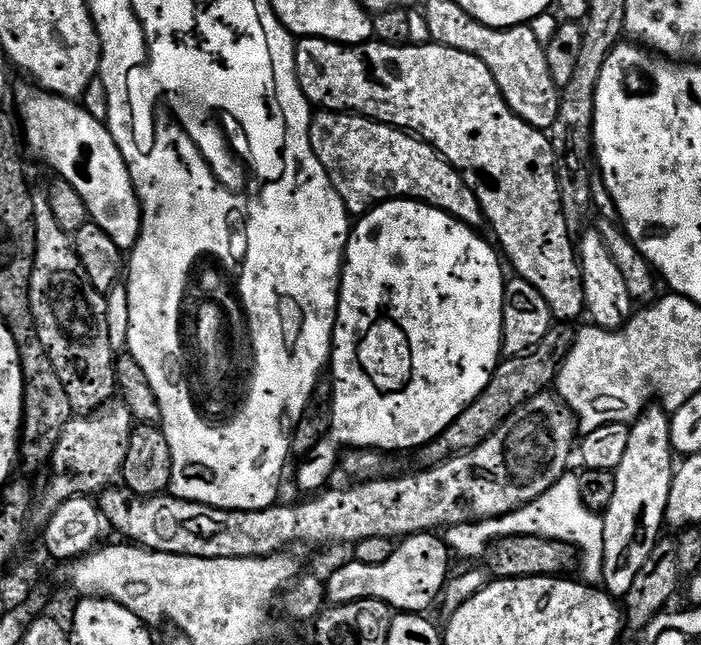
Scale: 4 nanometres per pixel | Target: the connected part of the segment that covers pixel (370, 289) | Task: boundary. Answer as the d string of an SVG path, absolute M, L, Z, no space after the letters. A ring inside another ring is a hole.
M387 200L386 203L378 204L363 213L357 220L360 221L357 224L355 221L354 227L349 231L348 245L344 251L344 273L340 276L340 301L332 335L332 428L318 442L318 446L314 446L314 450L310 450L310 454L306 454L299 461L296 484L304 494L319 493L329 483L327 480L335 474L336 468L338 472L345 450L374 448L378 452L393 454L392 452L408 452L411 448L419 450L438 438L438 434L442 434L442 430L446 430L446 426L450 426L450 422L454 422L454 418L458 418L458 414L462 414L462 410L466 410L466 406L470 406L470 402L474 402L474 398L478 398L478 394L486 390L502 359L502 310L506 275L504 276L505 265L502 263L501 253L494 247L491 239L483 240L477 229L434 206L423 204L420 200Z

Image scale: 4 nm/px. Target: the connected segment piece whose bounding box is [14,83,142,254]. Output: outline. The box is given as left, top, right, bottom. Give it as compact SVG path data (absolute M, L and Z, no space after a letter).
M31 83L24 84L15 89L14 100L20 103L20 116L24 119L24 128L22 124L22 136L28 139L28 144L49 164L50 167L56 171L55 175L61 180L70 182L70 186L74 186L74 190L78 190L78 195L82 197L82 202L86 202L86 210L88 211L88 219L93 224L102 226L102 230L106 230L106 234L110 234L110 239L114 241L114 246L118 246L121 252L128 254L131 253L132 248L138 242L140 237L140 227L142 226L142 214L140 213L140 199L136 196L134 190L134 182L130 178L130 170L126 166L126 158L122 158L122 150L118 150L118 142L114 142L114 138L110 134L107 123L98 118L94 118L94 114L87 112L83 103L75 100L67 100L61 96L53 96L51 92L41 90L39 87L33 86Z

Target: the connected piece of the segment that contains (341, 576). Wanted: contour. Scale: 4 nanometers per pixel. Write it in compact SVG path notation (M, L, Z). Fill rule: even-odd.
M419 532L403 537L393 547L386 562L378 566L366 566L353 559L349 564L327 573L328 604L349 604L359 600L377 600L386 602L400 614L424 614L432 603L441 599L450 579L448 572L450 549L439 535L431 532Z

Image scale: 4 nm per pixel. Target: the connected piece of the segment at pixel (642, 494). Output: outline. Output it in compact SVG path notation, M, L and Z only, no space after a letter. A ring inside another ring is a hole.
M649 406L630 425L630 442L626 454L616 467L614 498L604 513L604 565L602 588L613 598L627 596L638 570L646 566L650 550L665 531L666 506L670 502L670 486L674 471L672 450L672 422L663 407Z

